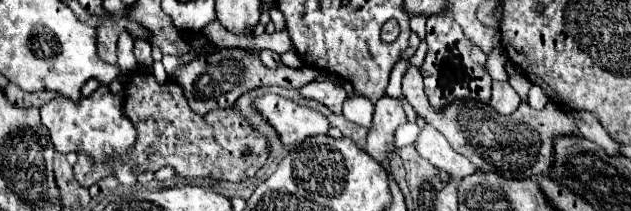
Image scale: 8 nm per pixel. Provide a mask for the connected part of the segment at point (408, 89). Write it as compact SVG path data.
M410 65L402 79L402 91L414 111L432 127L436 127L452 145L454 151L468 157L480 171L498 171L512 179L526 179L532 175L542 175L552 167L552 139L556 135L580 135L570 111L560 105L546 105L542 111L532 109L528 103L510 115L500 115L492 111L490 105L480 101L454 101L444 111L434 111L422 89L420 69Z

